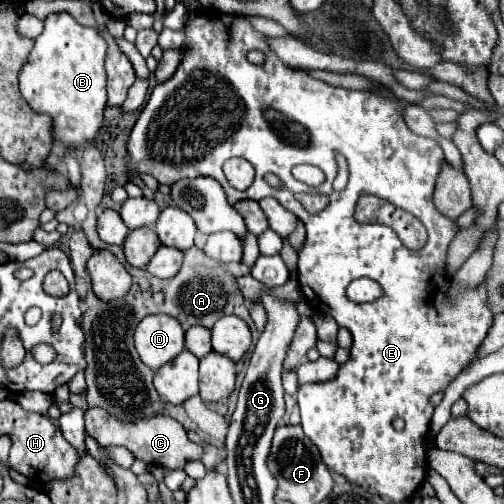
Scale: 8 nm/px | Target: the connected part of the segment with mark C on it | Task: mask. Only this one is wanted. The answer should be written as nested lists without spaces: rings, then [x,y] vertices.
[[[88,407],[86,409],[86,431],[96,443],[126,447],[136,459],[142,459],[148,465],[162,465],[166,469],[182,469],[188,461],[202,457],[202,445],[192,443],[186,437],[184,427],[166,415],[142,417],[142,421],[126,423],[126,421],[118,421],[114,415],[106,413],[106,409],[102,407]]]

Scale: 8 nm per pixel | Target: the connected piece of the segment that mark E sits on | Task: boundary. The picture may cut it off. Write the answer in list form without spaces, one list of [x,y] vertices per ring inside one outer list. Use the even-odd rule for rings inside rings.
[[[198,13],[196,19],[188,21],[186,39],[182,43],[182,61],[176,73],[154,87],[146,107],[142,109],[128,141],[128,155],[132,157],[134,173],[148,173],[162,185],[170,185],[184,177],[208,175],[220,181],[226,191],[228,203],[234,205],[242,199],[278,199],[290,213],[294,213],[306,225],[306,241],[298,251],[297,279],[304,297],[314,311],[332,315],[340,327],[352,333],[350,359],[340,365],[340,371],[332,381],[306,383],[298,387],[298,407],[302,409],[302,429],[320,449],[322,461],[330,471],[344,475],[350,483],[360,485],[380,497],[394,499],[396,503],[406,501],[426,479],[426,433],[434,407],[430,405],[430,395],[444,391],[458,373],[470,365],[482,345],[492,313],[486,307],[486,289],[478,285],[474,291],[464,287],[454,287],[446,281],[446,251],[454,239],[458,227],[452,219],[438,213],[432,203],[432,193],[436,177],[442,169],[444,151],[430,137],[420,137],[408,131],[404,121],[404,107],[398,99],[378,97],[368,91],[350,91],[342,87],[332,87],[320,79],[310,77],[310,73],[292,69],[278,59],[278,55],[268,47],[266,35],[258,33],[244,15],[228,13]],[[258,49],[266,53],[264,65],[252,65],[246,61],[246,51]],[[336,153],[342,153],[348,161],[348,185],[342,191],[332,189],[332,181],[338,173]],[[232,157],[244,157],[256,169],[254,185],[246,191],[236,191],[224,177],[222,165]],[[308,163],[320,167],[326,181],[318,187],[308,187],[292,177],[290,169],[294,165]],[[268,173],[274,173],[282,187],[272,187],[264,181]],[[320,191],[330,195],[330,205],[310,215],[304,211],[296,193]],[[360,191],[372,191],[374,195],[402,207],[422,221],[428,231],[428,241],[422,249],[408,249],[400,237],[386,225],[360,225],[354,221],[354,207]],[[370,277],[380,283],[382,297],[372,303],[352,303],[346,297],[346,287],[350,281]],[[436,293],[450,295],[452,301],[436,301]],[[392,419],[404,419],[404,429],[394,431]]]

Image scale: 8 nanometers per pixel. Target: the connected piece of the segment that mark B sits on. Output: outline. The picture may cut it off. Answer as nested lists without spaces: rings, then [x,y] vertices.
[[[52,13],[52,15],[48,15],[48,17],[44,19],[44,31],[36,37],[34,47],[32,47],[32,51],[30,51],[30,57],[28,57],[28,63],[26,63],[26,65],[22,67],[22,71],[20,71],[20,93],[22,93],[22,97],[28,101],[28,105],[30,105],[36,113],[48,113],[48,115],[54,119],[54,151],[56,151],[58,155],[62,155],[62,149],[66,151],[66,149],[70,149],[70,147],[76,147],[78,143],[92,141],[92,139],[98,135],[100,127],[102,127],[102,113],[104,113],[104,109],[106,109],[106,71],[104,71],[104,57],[106,57],[106,41],[104,41],[94,29],[80,25],[72,15],[68,15],[68,13]]]

